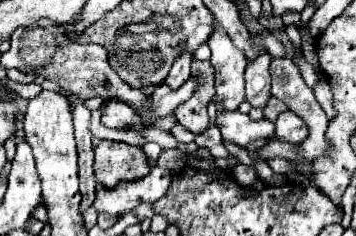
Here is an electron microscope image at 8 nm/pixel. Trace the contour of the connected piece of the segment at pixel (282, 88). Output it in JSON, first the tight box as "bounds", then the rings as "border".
{"bounds":[255,59,329,161],"border":[[[273,59],[271,61],[271,79],[273,79],[273,87],[271,87],[271,95],[285,101],[287,107],[291,111],[295,111],[309,127],[309,137],[301,143],[301,145],[291,145],[291,143],[285,143],[285,141],[279,141],[279,139],[271,139],[263,149],[259,149],[255,155],[261,159],[261,161],[267,161],[271,157],[283,157],[283,159],[305,159],[305,161],[311,161],[315,157],[321,157],[327,153],[327,137],[325,137],[325,131],[327,131],[327,125],[329,125],[329,117],[325,115],[325,111],[319,107],[313,91],[305,85],[303,77],[301,77],[301,71],[299,67],[291,61],[291,59]]]}

